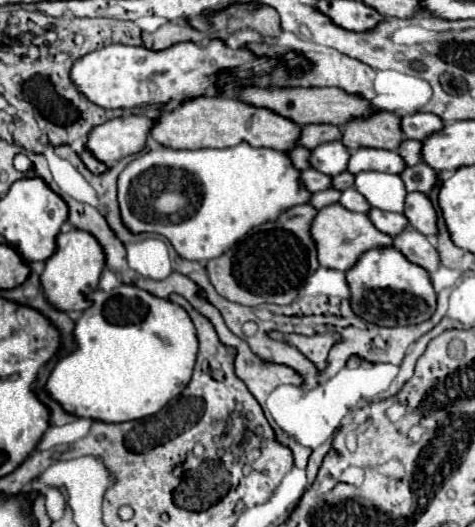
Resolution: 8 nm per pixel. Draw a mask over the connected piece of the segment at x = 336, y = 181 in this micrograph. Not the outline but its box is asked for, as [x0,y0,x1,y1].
[333,172,355,190]

